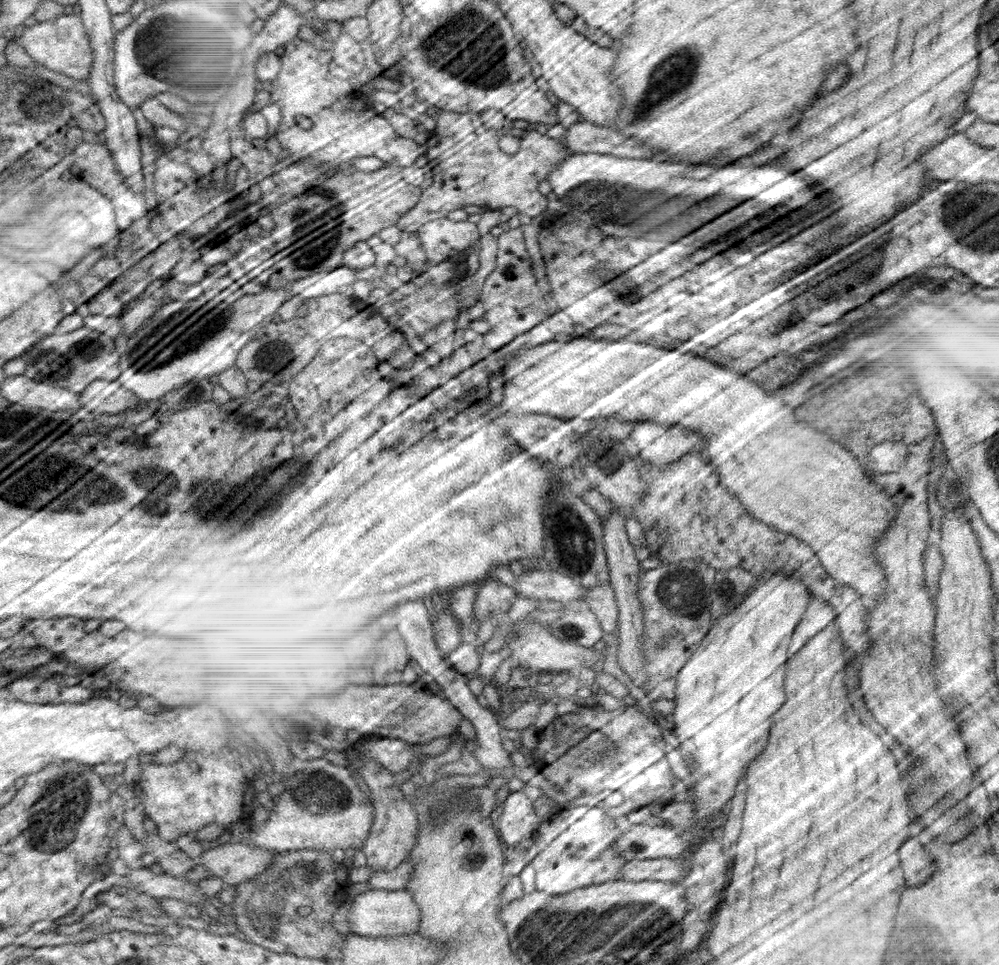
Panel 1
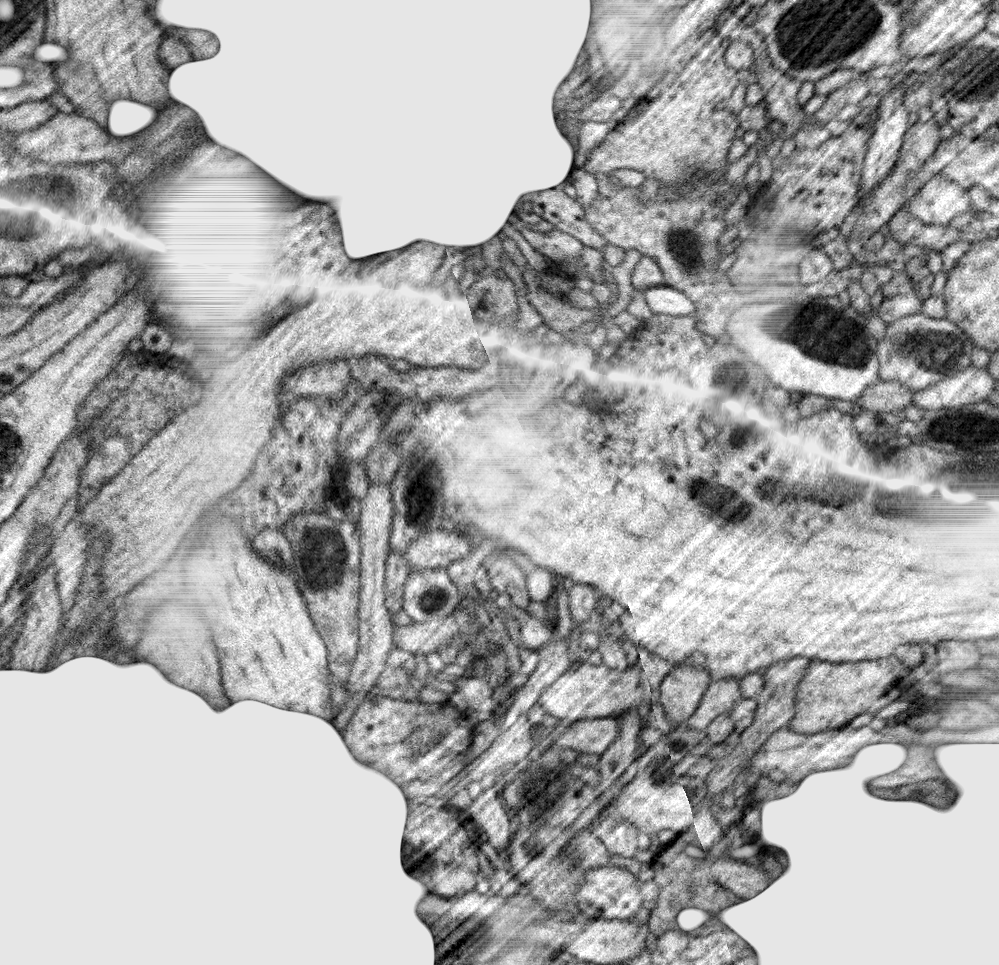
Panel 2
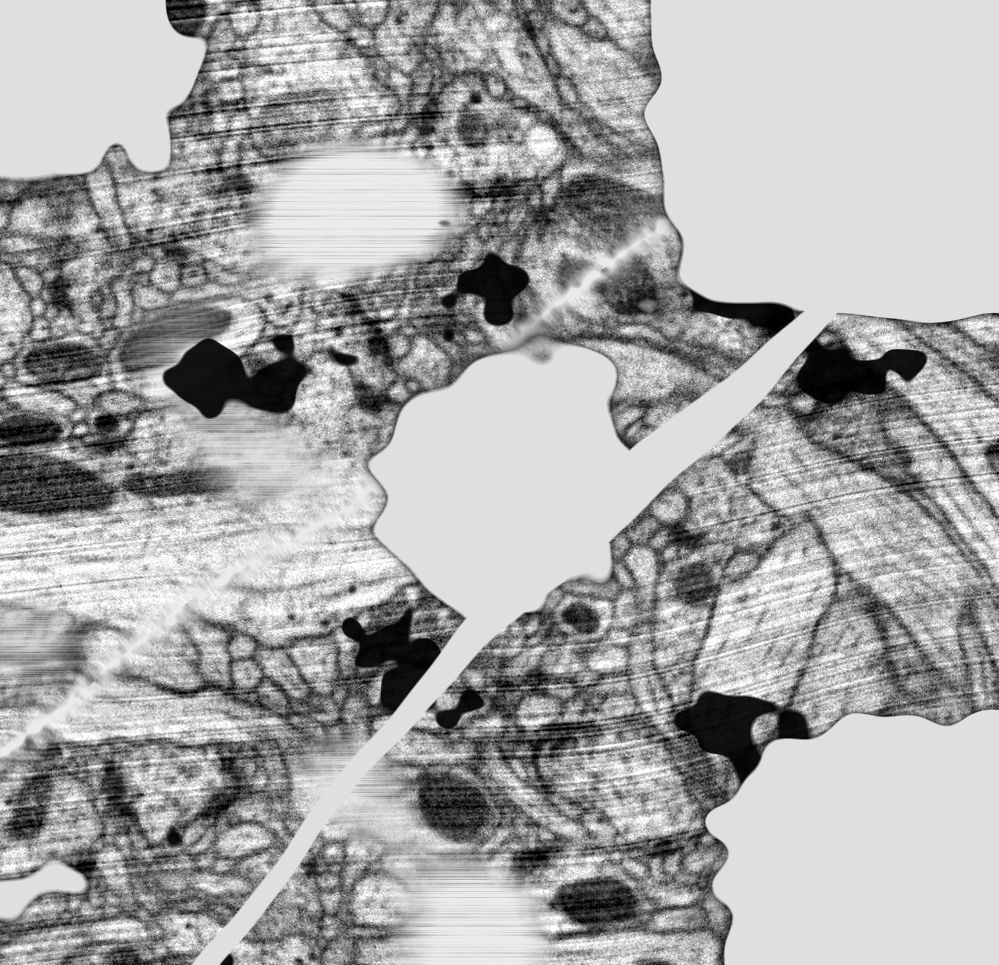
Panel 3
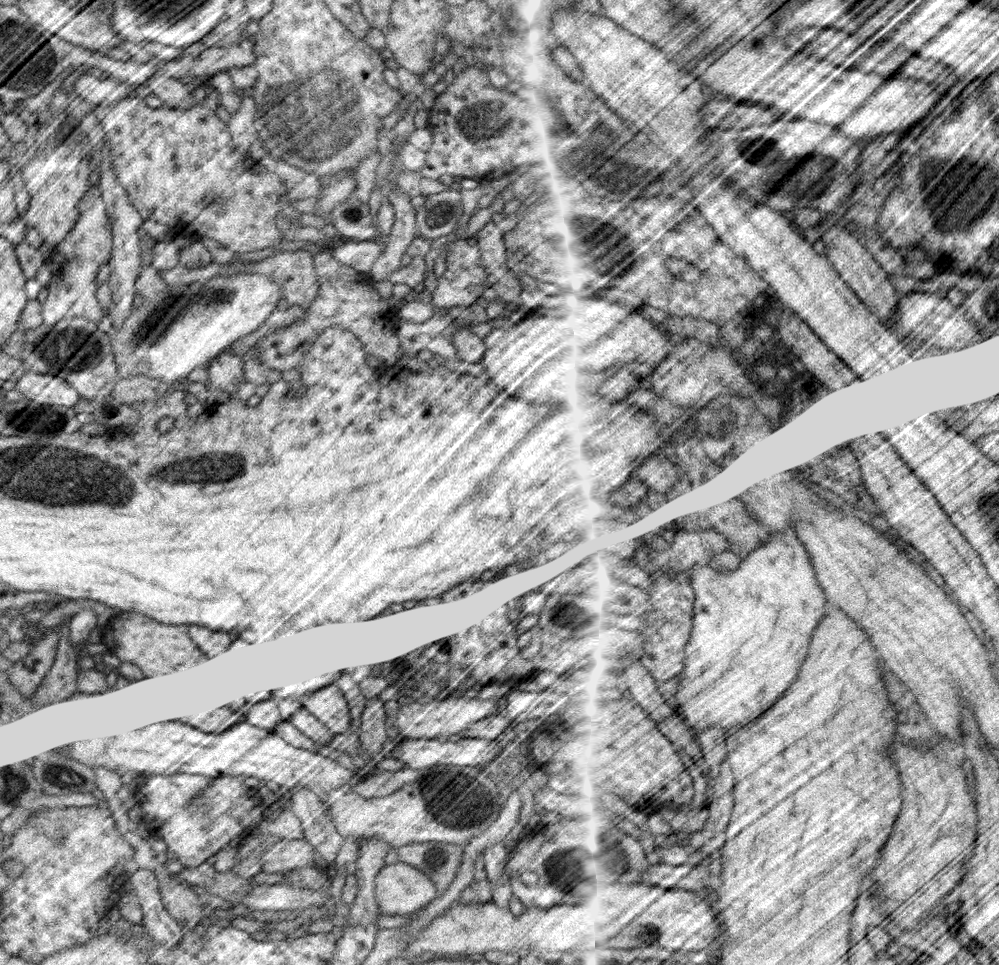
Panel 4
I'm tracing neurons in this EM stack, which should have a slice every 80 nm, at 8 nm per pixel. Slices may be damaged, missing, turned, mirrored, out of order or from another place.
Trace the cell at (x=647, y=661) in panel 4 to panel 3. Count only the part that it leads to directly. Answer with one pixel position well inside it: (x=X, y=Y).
(x=687, y=586)

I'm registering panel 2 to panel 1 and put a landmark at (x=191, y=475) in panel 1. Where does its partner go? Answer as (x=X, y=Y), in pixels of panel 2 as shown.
(x=812, y=487)

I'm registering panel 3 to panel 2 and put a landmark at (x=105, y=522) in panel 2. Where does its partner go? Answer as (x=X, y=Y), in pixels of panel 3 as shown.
(x=909, y=534)

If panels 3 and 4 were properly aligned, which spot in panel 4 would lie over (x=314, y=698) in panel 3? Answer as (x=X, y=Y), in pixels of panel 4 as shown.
(x=328, y=733)

